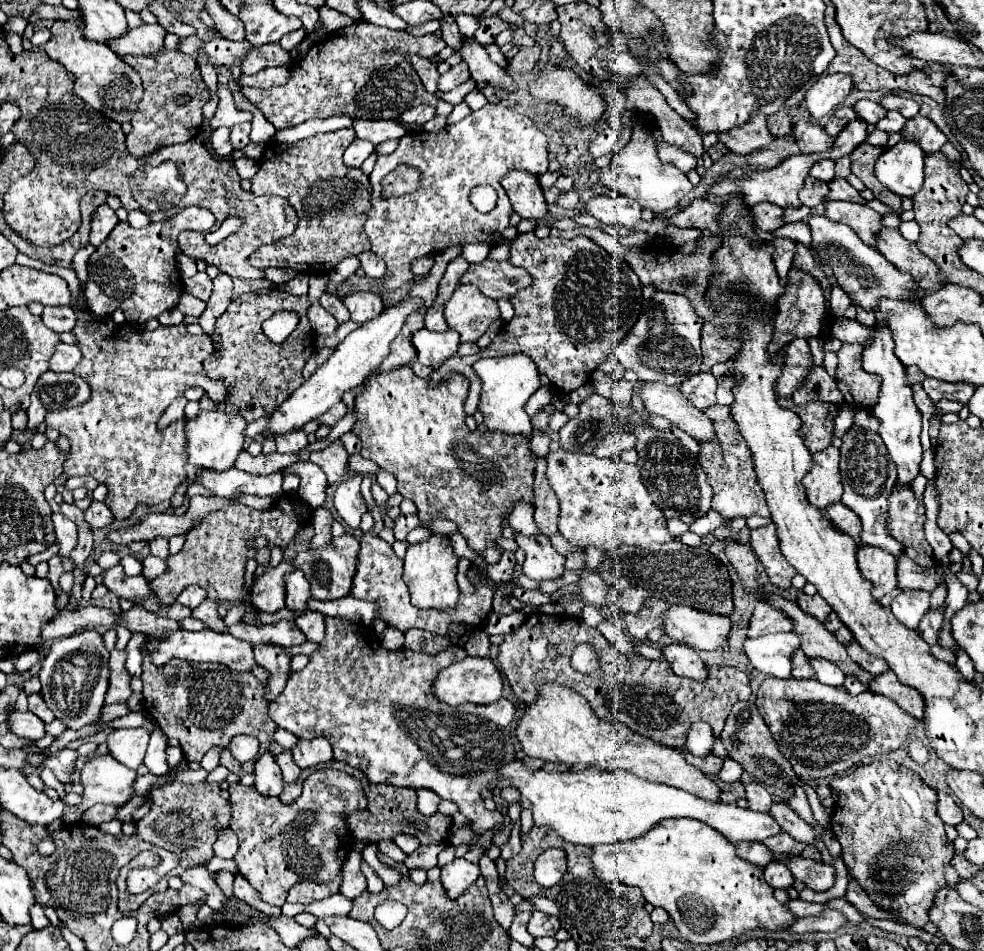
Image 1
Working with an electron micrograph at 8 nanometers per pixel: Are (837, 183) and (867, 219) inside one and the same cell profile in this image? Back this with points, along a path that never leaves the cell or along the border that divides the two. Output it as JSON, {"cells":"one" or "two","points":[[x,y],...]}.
{"cells":"two","points":[[825,205],[827,203],[835,201],[850,201],[861,205],[867,203]]}

